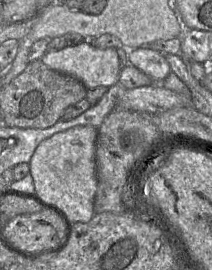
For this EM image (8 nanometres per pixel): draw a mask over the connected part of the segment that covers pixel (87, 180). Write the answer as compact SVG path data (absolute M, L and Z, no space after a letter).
M76 126L43 140L29 162L35 193L44 201L59 207L74 223L87 223L94 216L94 198L98 179L96 173L96 139L98 129Z

